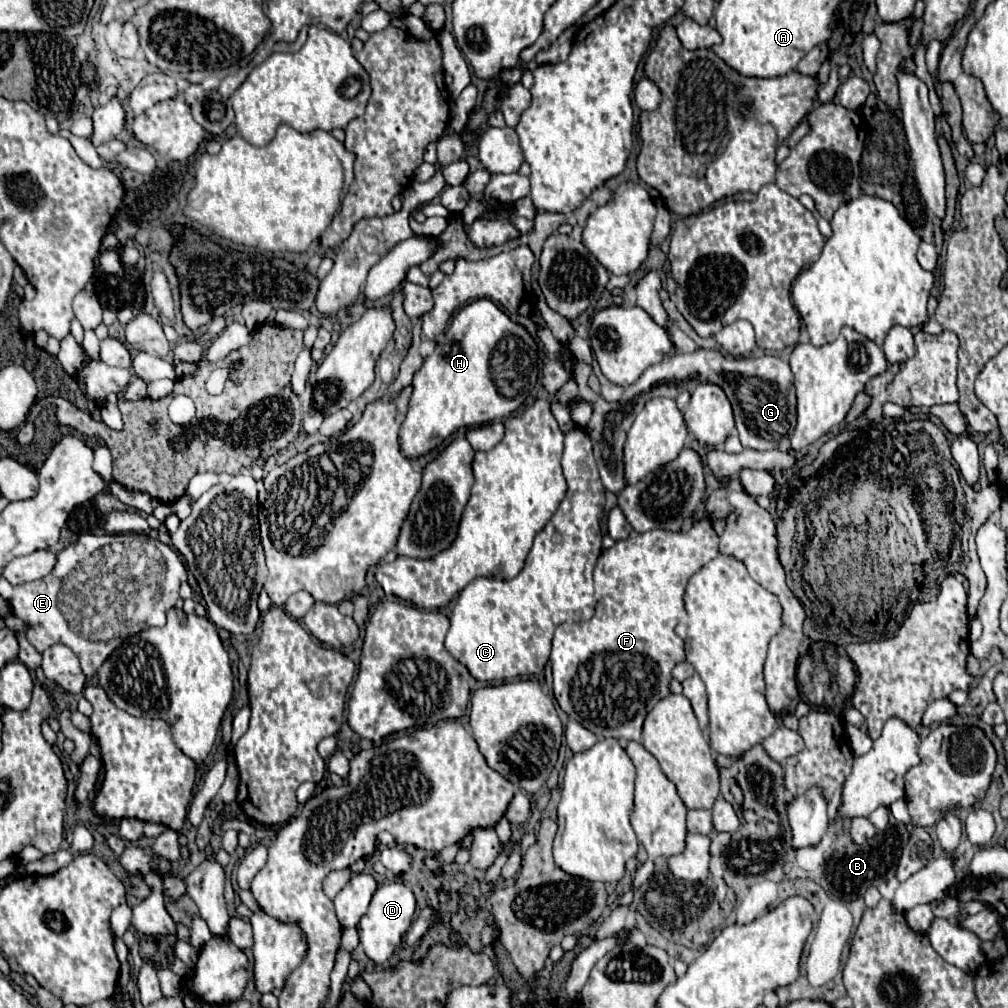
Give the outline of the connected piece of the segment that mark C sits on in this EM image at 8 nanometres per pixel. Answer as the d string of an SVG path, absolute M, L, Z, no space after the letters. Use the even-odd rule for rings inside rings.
M573 430L565 436L561 464L569 486L567 496L553 518L535 536L521 574L505 582L475 578L459 594L451 612L445 648L479 682L509 682L517 676L543 672L555 628L563 622L589 620L595 612L593 568L601 554L600 516L605 504L605 488L599 480L591 440L585 430Z

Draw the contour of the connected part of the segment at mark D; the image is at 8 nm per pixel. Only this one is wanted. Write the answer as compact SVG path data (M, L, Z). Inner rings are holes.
M389 882L377 888L369 904L369 910L365 912L365 920L361 918L357 924L359 940L361 940L361 946L365 948L365 954L373 962L383 964L401 944L403 934L409 930L413 922L413 914L415 914L415 896L403 882Z

